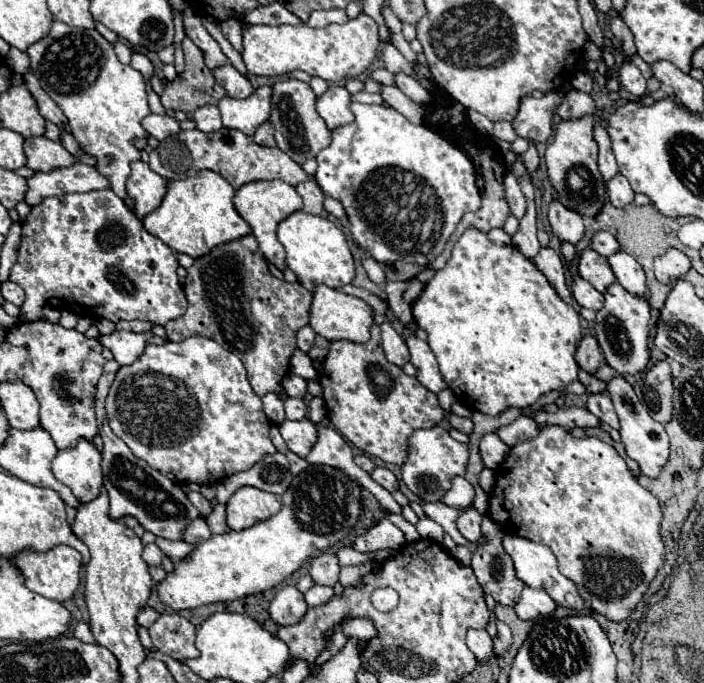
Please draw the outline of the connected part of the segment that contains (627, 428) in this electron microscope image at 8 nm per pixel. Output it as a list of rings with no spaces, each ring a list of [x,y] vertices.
[[[614,377],[608,383],[608,391],[610,391],[610,397],[612,397],[614,409],[618,413],[620,425],[622,425],[620,435],[622,435],[622,443],[626,445],[628,455],[640,465],[642,475],[656,479],[662,473],[664,465],[668,463],[668,455],[670,455],[670,445],[668,445],[668,435],[664,431],[664,425],[650,417],[644,403],[638,401],[634,389],[630,387],[630,383],[626,383],[624,377]]]

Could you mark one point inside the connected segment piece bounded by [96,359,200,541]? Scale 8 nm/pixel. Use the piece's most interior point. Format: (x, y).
(135, 488)

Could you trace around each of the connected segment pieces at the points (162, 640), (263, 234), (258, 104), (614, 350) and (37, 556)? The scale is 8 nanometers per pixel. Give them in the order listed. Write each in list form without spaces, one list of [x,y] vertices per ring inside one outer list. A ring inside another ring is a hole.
[[[180,613],[160,615],[150,625],[148,633],[150,633],[152,645],[160,653],[164,653],[176,661],[186,661],[186,659],[200,655],[200,651],[194,645],[196,627]]]
[[[272,179],[272,181],[252,181],[242,185],[236,191],[234,197],[234,205],[236,211],[240,213],[240,217],[244,217],[244,221],[248,221],[248,225],[252,227],[252,233],[256,235],[258,243],[260,243],[260,251],[264,253],[264,257],[278,267],[280,271],[286,269],[286,251],[282,247],[282,243],[276,237],[276,227],[280,221],[284,221],[288,215],[292,215],[294,211],[302,209],[302,201],[300,195],[296,193],[296,189],[280,179]]]
[[[258,87],[246,99],[224,97],[218,103],[224,127],[238,129],[246,135],[254,135],[258,125],[262,125],[270,117],[270,97],[272,97],[270,87]]]
[[[612,283],[604,297],[606,297],[604,307],[596,313],[594,335],[598,339],[598,345],[604,353],[606,363],[618,375],[634,375],[634,373],[644,371],[650,361],[650,349],[648,349],[650,305],[648,301],[628,293],[620,283]]]
[[[56,545],[50,551],[32,551],[32,549],[24,549],[20,553],[16,553],[14,557],[16,567],[24,573],[26,577],[26,585],[28,589],[32,589],[34,593],[40,593],[46,599],[54,599],[54,601],[68,601],[74,591],[78,589],[80,583],[80,553],[68,545]]]

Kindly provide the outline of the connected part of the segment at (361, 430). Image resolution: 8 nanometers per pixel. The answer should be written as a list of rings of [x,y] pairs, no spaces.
[[[372,325],[372,337],[366,343],[346,339],[332,341],[318,379],[320,377],[330,423],[366,455],[386,463],[402,465],[408,457],[410,435],[416,429],[436,427],[446,415],[436,393],[428,391],[416,377],[408,377],[398,365],[386,359],[378,325]]]

